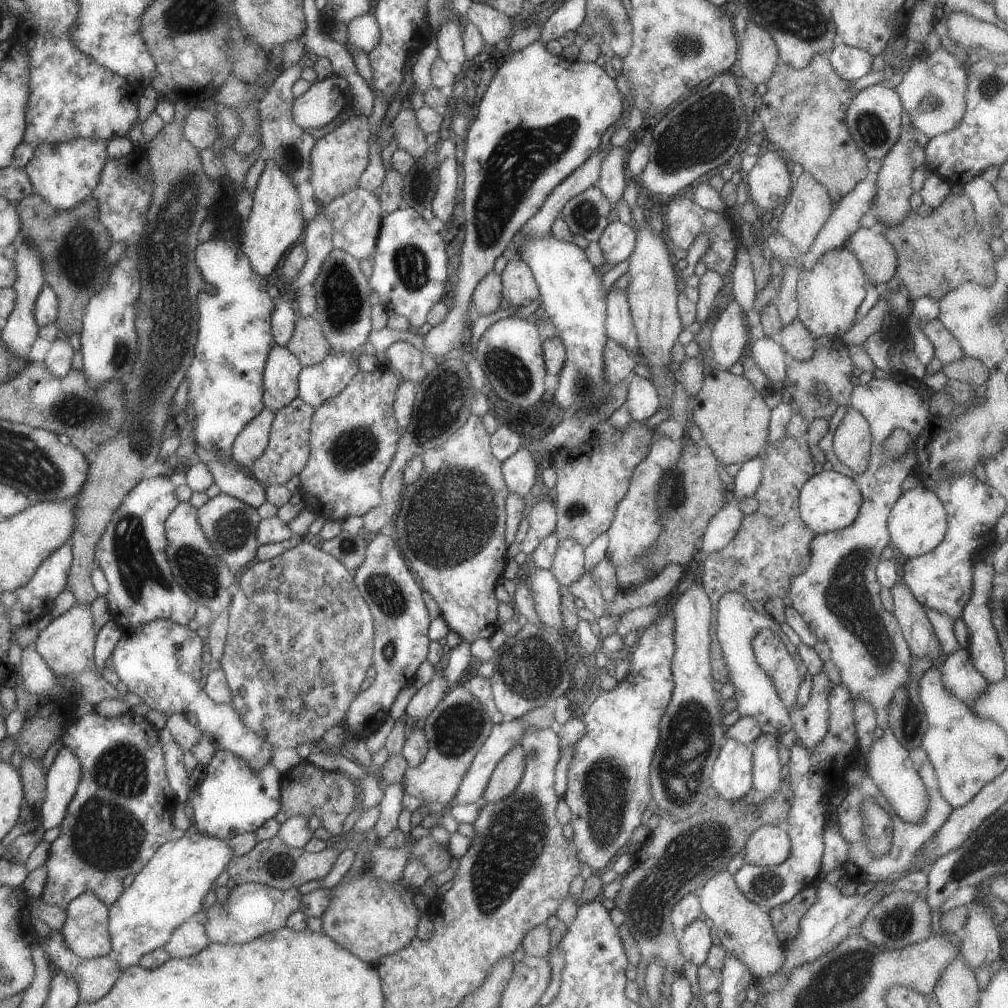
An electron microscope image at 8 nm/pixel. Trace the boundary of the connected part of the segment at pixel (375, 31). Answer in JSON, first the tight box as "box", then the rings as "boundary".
{"box":[345,11,380,54],"boundary":[[[373,11],[352,18],[346,24],[345,46],[355,45],[367,54],[380,39],[380,30]]]}

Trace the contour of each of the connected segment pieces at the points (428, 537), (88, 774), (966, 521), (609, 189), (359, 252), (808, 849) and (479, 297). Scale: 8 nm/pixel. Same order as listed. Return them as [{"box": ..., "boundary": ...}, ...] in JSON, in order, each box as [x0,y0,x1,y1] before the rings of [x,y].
[{"box":[395,415,509,644],"boundary":[[[469,415],[460,426],[437,448],[420,454],[423,472],[409,486],[403,488],[399,514],[395,518],[397,544],[413,570],[422,590],[427,591],[440,608],[440,617],[449,630],[461,641],[471,644],[477,638],[489,639],[497,630],[497,599],[493,589],[502,577],[507,559],[507,544],[504,537],[506,525],[505,499],[509,490],[502,477],[501,463],[491,455],[489,436],[481,417]]]},{"box":[41,710,184,908],"boundary":[[[94,710],[79,717],[77,722],[66,727],[64,745],[69,747],[78,758],[80,764],[80,779],[67,807],[67,817],[64,818],[60,828],[59,836],[51,843],[47,865],[47,884],[41,894],[43,903],[50,905],[59,905],[66,908],[75,897],[87,891],[93,891],[108,907],[113,905],[125,890],[122,880],[127,874],[137,874],[145,863],[155,854],[155,851],[164,842],[175,840],[183,836],[184,831],[175,828],[172,823],[172,812],[178,803],[175,793],[171,790],[166,777],[166,768],[164,765],[164,754],[162,744],[160,743],[158,730],[143,715],[133,713],[130,710],[117,718],[99,716]]]},{"box":[901,473,1005,622],"boundary":[[[965,473],[962,475],[952,475],[944,477],[938,486],[933,490],[939,500],[943,503],[946,512],[946,533],[943,540],[935,546],[931,552],[922,554],[918,557],[910,557],[905,564],[902,565],[903,575],[901,582],[908,586],[911,594],[917,599],[923,608],[931,607],[949,616],[953,622],[961,619],[963,607],[969,600],[972,593],[972,566],[973,563],[980,559],[985,552],[987,546],[992,546],[996,539],[994,532],[995,522],[1002,513],[1005,513],[1005,499],[988,484],[981,483],[974,473]]]},{"box":[596,147,627,222],"boundary":[[[622,147],[610,148],[609,154],[603,159],[600,166],[596,187],[607,197],[610,204],[608,222],[617,220],[617,205],[622,200],[623,187],[627,180],[625,170],[626,153]]]},{"box":[321,186,382,261],"boundary":[[[357,186],[322,207],[321,212],[332,226],[333,249],[342,250],[358,261],[372,258],[382,219],[380,201],[374,192]]]},{"box":[733,683,858,912],"boundary":[[[843,683],[833,686],[828,696],[829,720],[825,736],[811,748],[800,744],[788,749],[790,755],[787,780],[791,785],[792,801],[784,820],[784,829],[790,840],[790,853],[787,858],[775,866],[758,867],[744,862],[733,875],[737,888],[745,898],[765,912],[787,902],[802,888],[813,885],[817,874],[820,873],[824,851],[823,829],[828,812],[843,792],[843,770],[847,770],[847,760],[851,754],[857,754],[858,750],[852,700]]]},{"box":[472,273,502,316],"boundary":[[[487,273],[474,288],[472,304],[474,316],[485,316],[499,308],[502,298],[502,282],[500,274]]]}]

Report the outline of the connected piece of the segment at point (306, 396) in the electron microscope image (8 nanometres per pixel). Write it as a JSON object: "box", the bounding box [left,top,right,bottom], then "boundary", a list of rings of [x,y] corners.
{"box":[297,348,358,408],"boundary":[[[330,348],[320,363],[302,367],[298,374],[297,397],[315,408],[339,394],[358,371],[354,353]]]}

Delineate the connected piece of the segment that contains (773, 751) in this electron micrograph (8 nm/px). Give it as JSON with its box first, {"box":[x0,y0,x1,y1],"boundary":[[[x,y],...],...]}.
{"box":[752,733,779,799],"boundary":[[[761,733],[753,740],[752,752],[752,787],[756,792],[756,799],[766,799],[778,791],[779,783],[779,758],[777,757],[778,738]]]}

